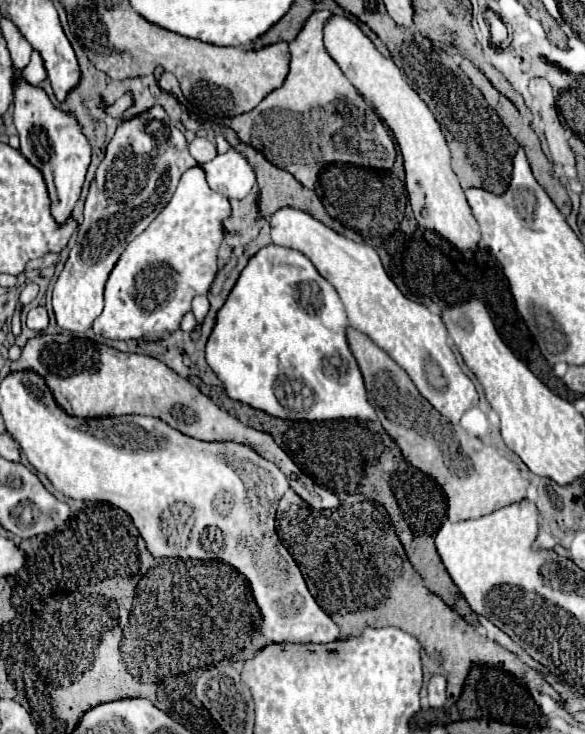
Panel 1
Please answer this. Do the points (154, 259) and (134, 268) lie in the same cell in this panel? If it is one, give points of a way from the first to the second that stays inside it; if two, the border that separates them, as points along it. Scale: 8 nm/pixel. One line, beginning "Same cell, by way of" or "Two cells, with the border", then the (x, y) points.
Same cell, by way of (139, 256)

